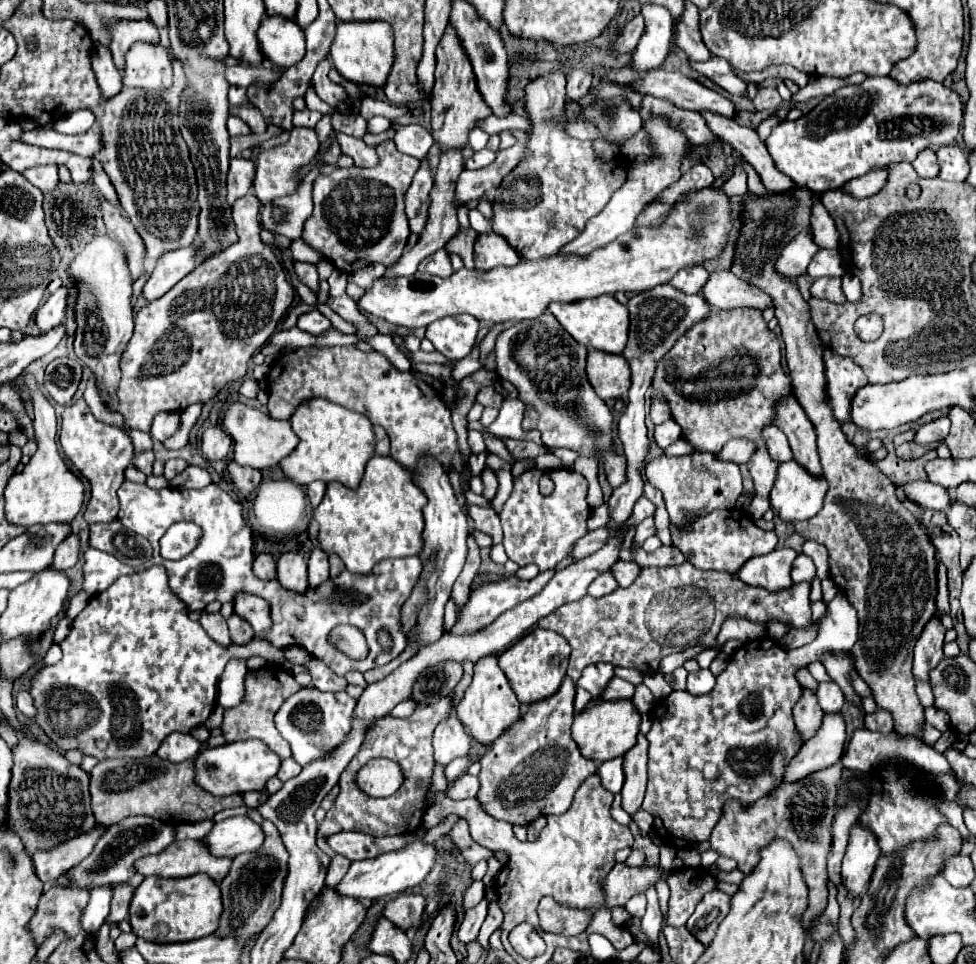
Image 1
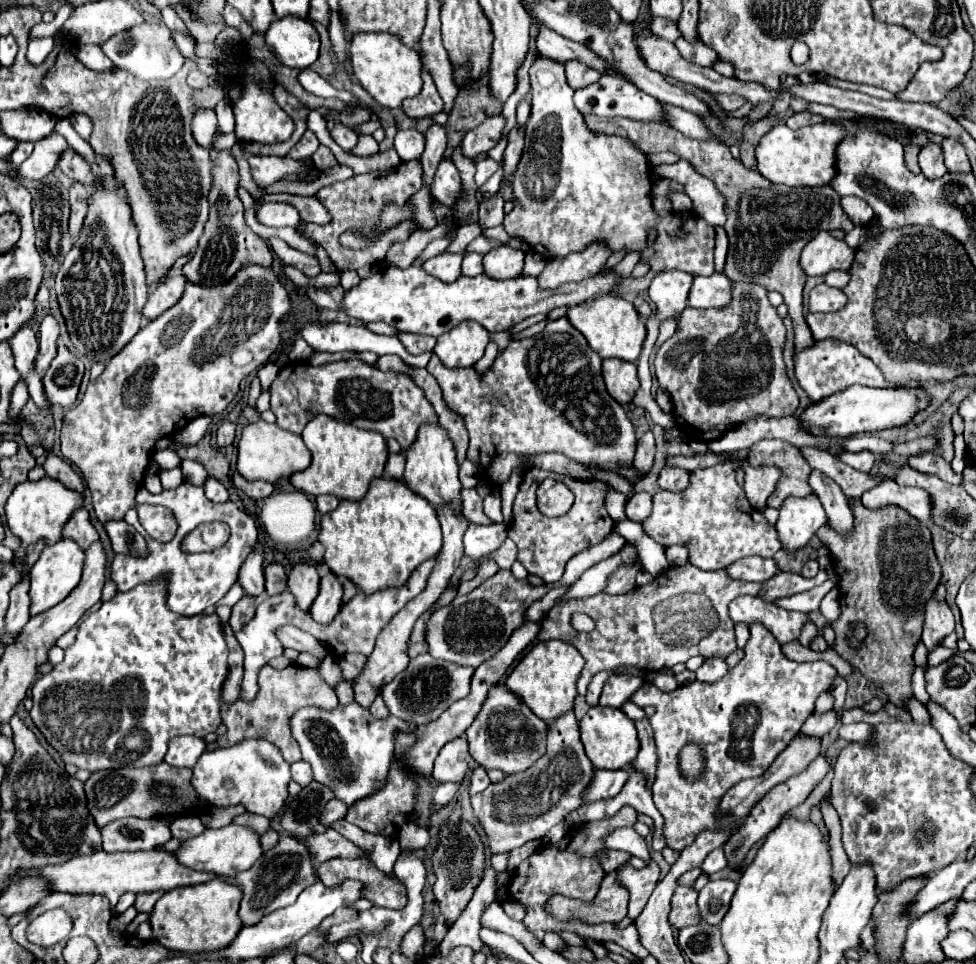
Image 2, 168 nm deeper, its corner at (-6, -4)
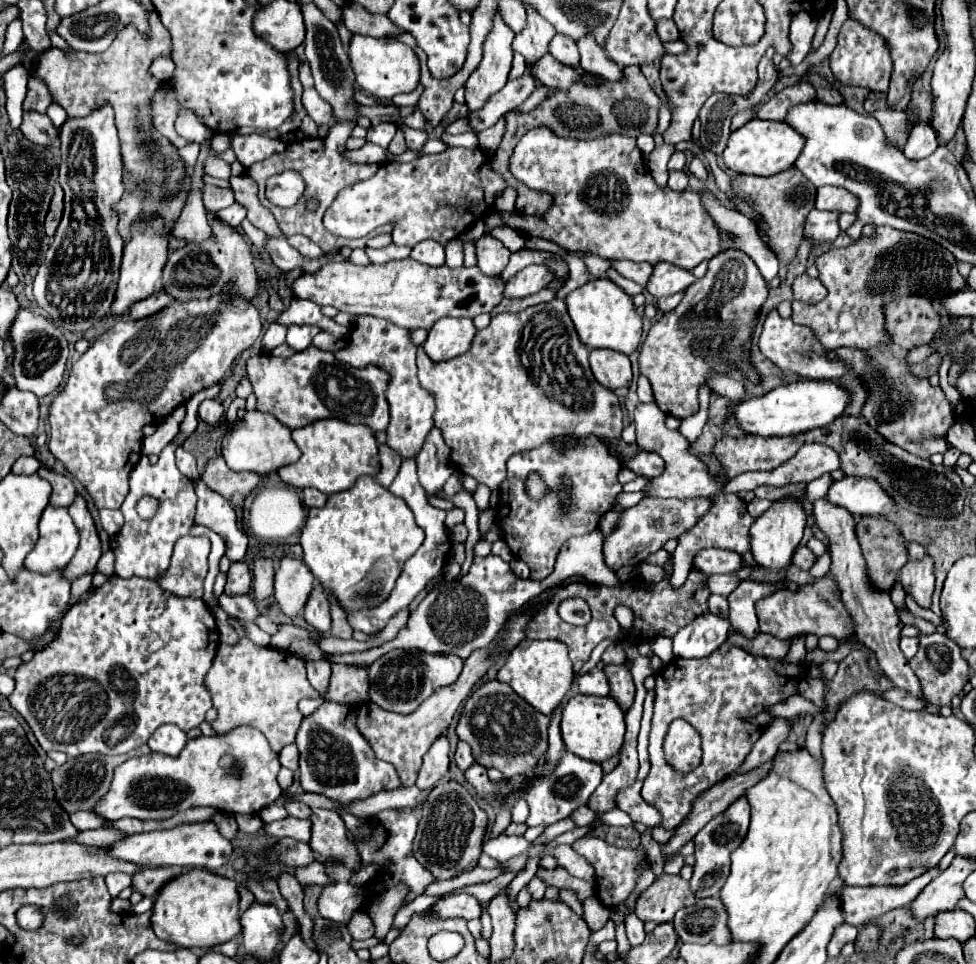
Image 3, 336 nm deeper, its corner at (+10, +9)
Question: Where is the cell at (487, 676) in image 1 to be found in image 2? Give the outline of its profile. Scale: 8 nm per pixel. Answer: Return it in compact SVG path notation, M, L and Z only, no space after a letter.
M494 684L488 690L482 710L466 730L472 758L484 768L498 768L506 774L516 774L532 766L546 752L546 722L532 714L532 710L504 684Z

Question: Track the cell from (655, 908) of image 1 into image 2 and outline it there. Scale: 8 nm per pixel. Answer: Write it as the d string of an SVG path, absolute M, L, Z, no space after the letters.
M620 828L620 830L614 830L608 838L606 838L606 844L610 850L624 850L632 856L638 856L642 858L646 864L650 864L650 852L648 852L648 844L646 840L634 832L634 828Z

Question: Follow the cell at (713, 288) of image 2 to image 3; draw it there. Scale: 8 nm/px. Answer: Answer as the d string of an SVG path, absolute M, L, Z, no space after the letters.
M656 263L652 271L652 279L648 281L646 289L652 297L660 299L660 297L668 297L668 295L688 289L694 281L696 277L692 275L692 271L686 271L670 263Z

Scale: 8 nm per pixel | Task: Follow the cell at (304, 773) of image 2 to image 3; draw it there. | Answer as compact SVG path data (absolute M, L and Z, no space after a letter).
M292 743L288 747L284 747L284 751L280 751L280 763L282 767L288 767L292 771L298 769L298 759L300 759L300 753L298 753L298 747Z

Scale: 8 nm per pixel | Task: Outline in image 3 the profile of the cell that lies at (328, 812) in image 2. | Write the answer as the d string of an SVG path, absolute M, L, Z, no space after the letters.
M286 803L284 807L286 807L288 815L292 815L292 817L296 817L296 819L308 819L310 813L312 813L306 803Z

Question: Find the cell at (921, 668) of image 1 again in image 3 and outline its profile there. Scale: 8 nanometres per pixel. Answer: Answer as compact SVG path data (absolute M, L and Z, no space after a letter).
M924 555L920 561L908 561L898 575L906 593L912 593L920 607L930 607L934 593L934 559Z

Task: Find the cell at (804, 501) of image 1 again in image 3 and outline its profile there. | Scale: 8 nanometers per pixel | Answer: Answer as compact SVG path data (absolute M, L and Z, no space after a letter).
M792 499L774 501L772 507L766 513L762 513L750 527L750 551L754 555L756 565L772 573L780 573L782 569L786 569L792 563L792 555L798 543L802 541L804 527L806 527L806 513L798 501Z

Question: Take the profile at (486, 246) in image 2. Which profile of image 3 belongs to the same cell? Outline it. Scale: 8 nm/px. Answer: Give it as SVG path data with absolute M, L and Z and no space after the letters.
M420 241L416 247L412 247L410 257L420 263L438 267L438 265L444 265L444 247L436 241Z

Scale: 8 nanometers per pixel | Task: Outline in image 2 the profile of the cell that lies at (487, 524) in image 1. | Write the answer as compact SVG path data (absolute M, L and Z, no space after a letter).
M474 488L462 490L462 502L464 502L464 516L474 524L492 524L492 520L482 510L482 498Z

